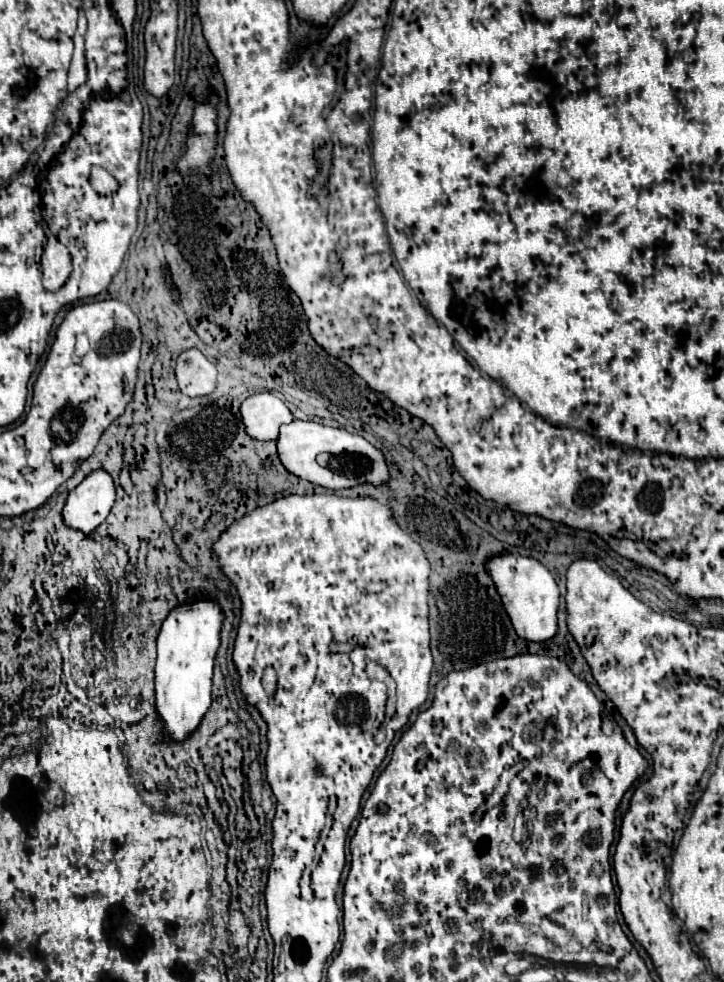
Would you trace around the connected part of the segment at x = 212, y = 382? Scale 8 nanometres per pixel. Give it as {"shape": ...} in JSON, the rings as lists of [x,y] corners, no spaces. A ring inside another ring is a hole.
{"shape":[[[188,349],[178,357],[176,379],[188,397],[202,397],[216,389],[216,365],[198,349]]]}

